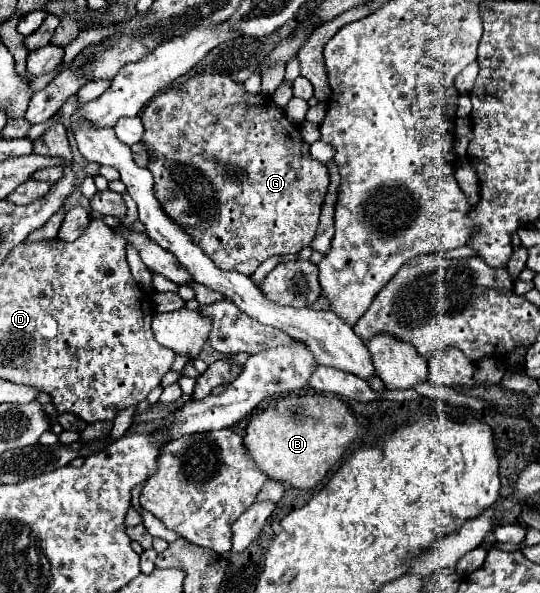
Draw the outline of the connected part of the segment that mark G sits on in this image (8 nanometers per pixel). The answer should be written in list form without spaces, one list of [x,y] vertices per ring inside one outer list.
[[[203,73],[203,75],[193,75],[191,79],[169,87],[167,91],[155,95],[143,115],[143,125],[145,125],[145,135],[143,135],[143,143],[151,155],[151,163],[149,163],[149,171],[155,177],[155,197],[161,203],[163,211],[175,219],[189,235],[191,239],[207,253],[207,257],[211,257],[215,261],[215,265],[219,265],[219,269],[223,271],[239,271],[243,275],[253,275],[253,271],[271,255],[289,255],[289,253],[299,253],[301,249],[309,247],[317,225],[319,225],[319,213],[321,213],[321,205],[329,187],[329,173],[327,167],[321,165],[319,161],[313,161],[309,155],[309,145],[301,139],[299,135],[299,127],[289,123],[283,109],[279,109],[271,97],[261,97],[261,95],[251,95],[243,91],[241,83],[235,83],[229,75],[211,75],[211,73]]]

